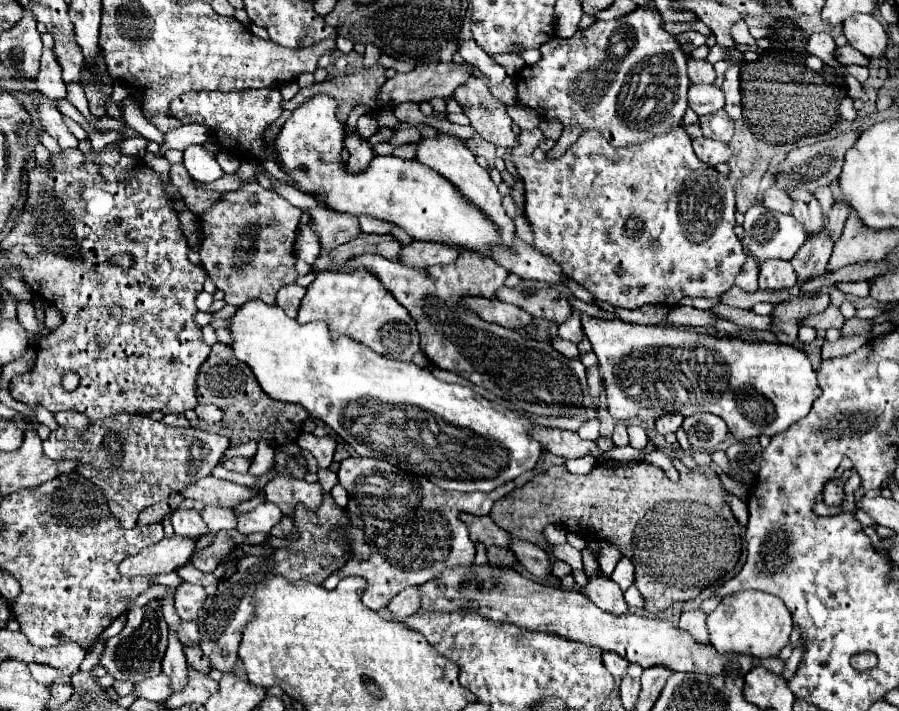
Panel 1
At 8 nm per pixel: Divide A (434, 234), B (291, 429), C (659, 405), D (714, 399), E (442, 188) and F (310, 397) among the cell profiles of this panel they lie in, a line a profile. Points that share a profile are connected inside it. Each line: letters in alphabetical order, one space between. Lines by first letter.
A E
B
C D
F

